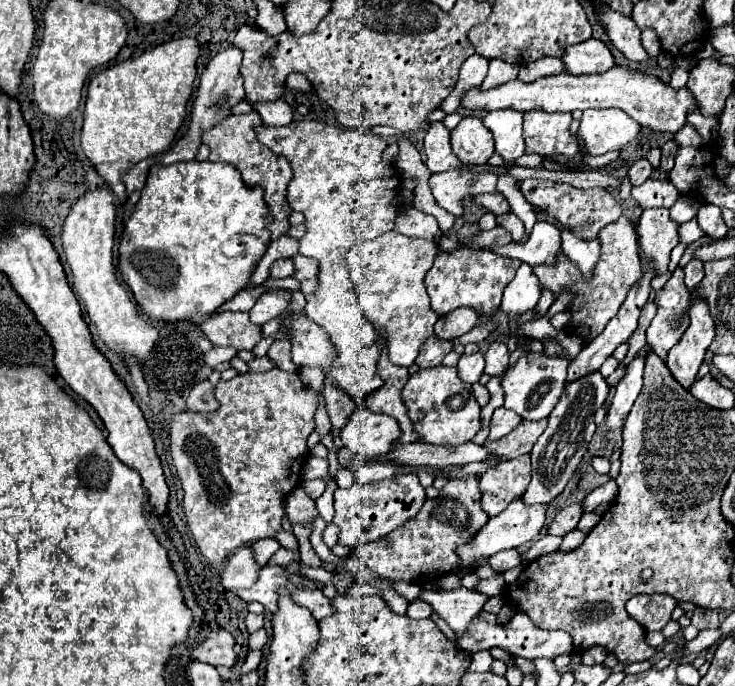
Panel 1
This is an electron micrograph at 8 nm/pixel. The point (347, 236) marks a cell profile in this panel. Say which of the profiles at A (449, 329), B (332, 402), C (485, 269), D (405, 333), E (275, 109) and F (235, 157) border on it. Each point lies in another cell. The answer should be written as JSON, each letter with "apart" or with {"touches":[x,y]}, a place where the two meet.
{"A":"apart","B":{"touches":[343,392]},"C":"apart","D":{"touches":[353,281]},"E":{"touches":[277,125]},"F":{"touches":[281,156]}}

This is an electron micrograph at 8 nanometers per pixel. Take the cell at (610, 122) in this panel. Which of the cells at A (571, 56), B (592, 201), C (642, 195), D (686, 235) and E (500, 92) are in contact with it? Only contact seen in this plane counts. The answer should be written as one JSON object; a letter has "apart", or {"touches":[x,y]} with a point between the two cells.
{"A":"apart","B":"apart","C":"apart","D":"apart","E":{"touches":[618,109]}}

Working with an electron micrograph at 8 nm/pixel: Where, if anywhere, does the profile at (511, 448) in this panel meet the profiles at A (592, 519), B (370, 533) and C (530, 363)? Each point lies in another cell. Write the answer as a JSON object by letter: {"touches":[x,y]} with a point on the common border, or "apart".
{"A":"apart","B":"apart","C":{"touches":[534,420]}}

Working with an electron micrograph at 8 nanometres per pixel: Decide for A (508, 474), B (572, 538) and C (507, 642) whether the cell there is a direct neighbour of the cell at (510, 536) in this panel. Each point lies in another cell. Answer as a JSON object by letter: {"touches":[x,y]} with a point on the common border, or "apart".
{"A":{"touches":[505,507]},"B":"apart","C":"apart"}

